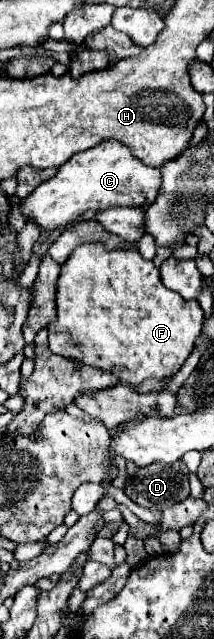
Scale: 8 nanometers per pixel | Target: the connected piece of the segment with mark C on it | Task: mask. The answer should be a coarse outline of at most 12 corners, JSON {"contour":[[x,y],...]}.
{"contour":[[105,142],[21,202],[55,230],[87,210],[149,206],[159,170]]}

